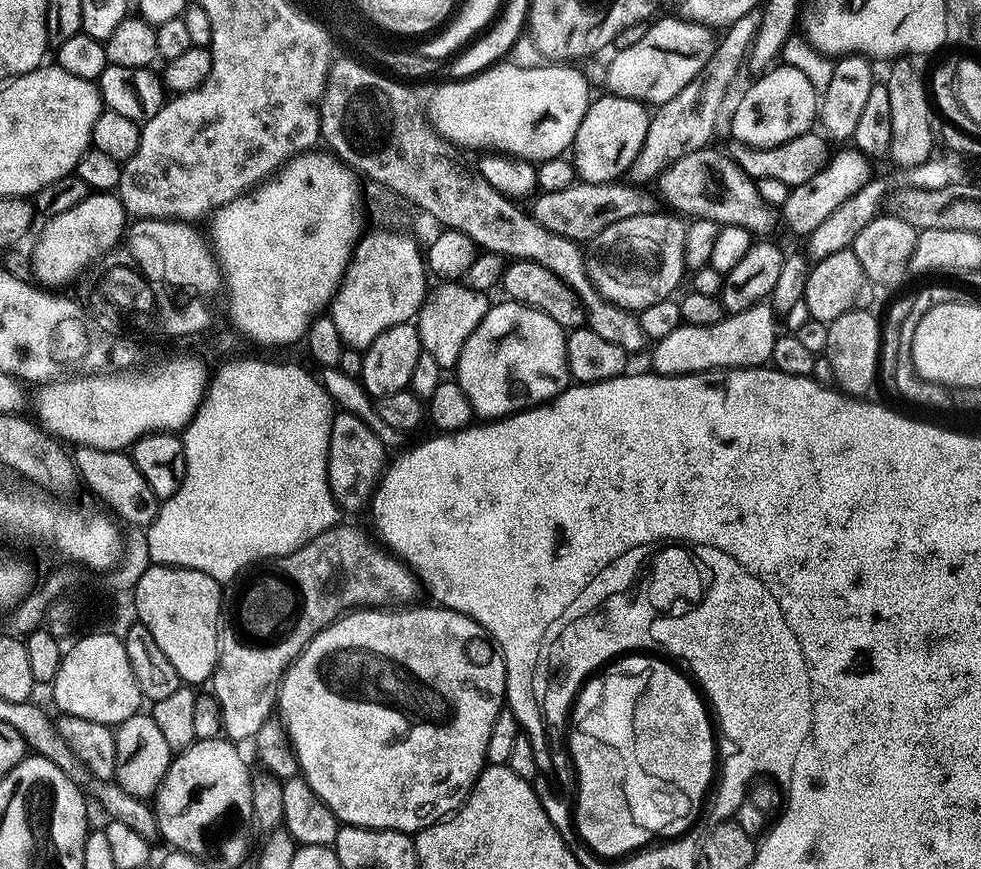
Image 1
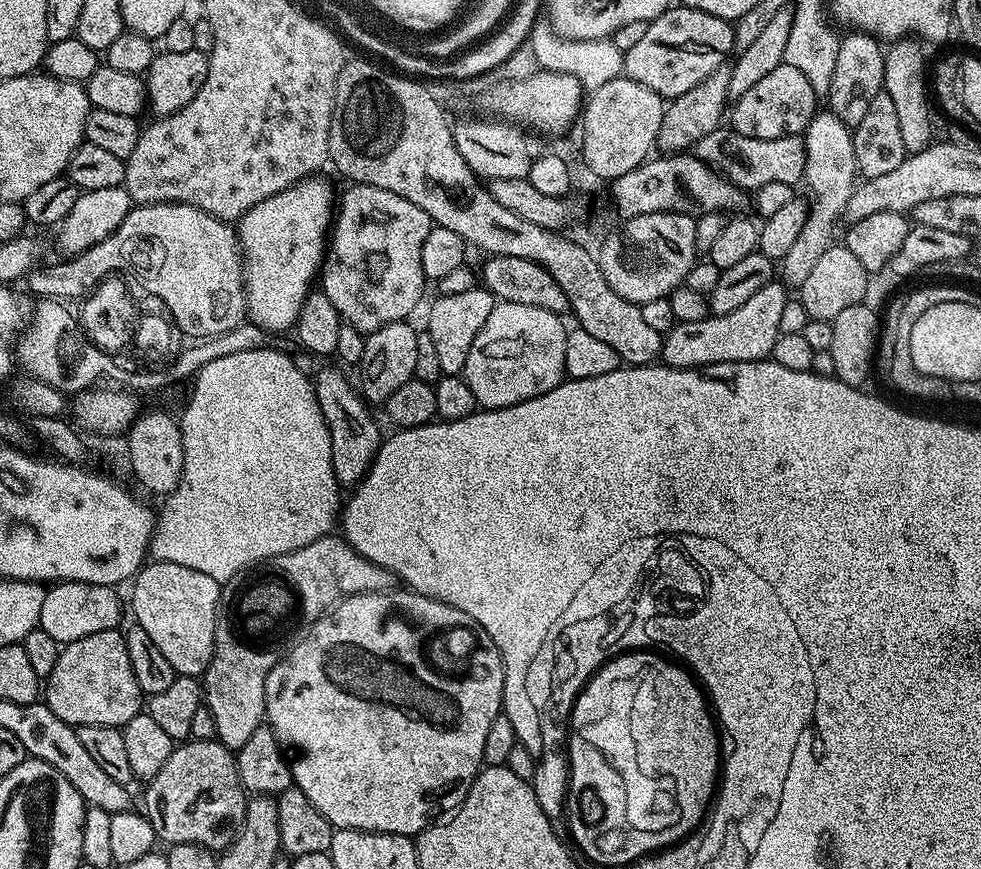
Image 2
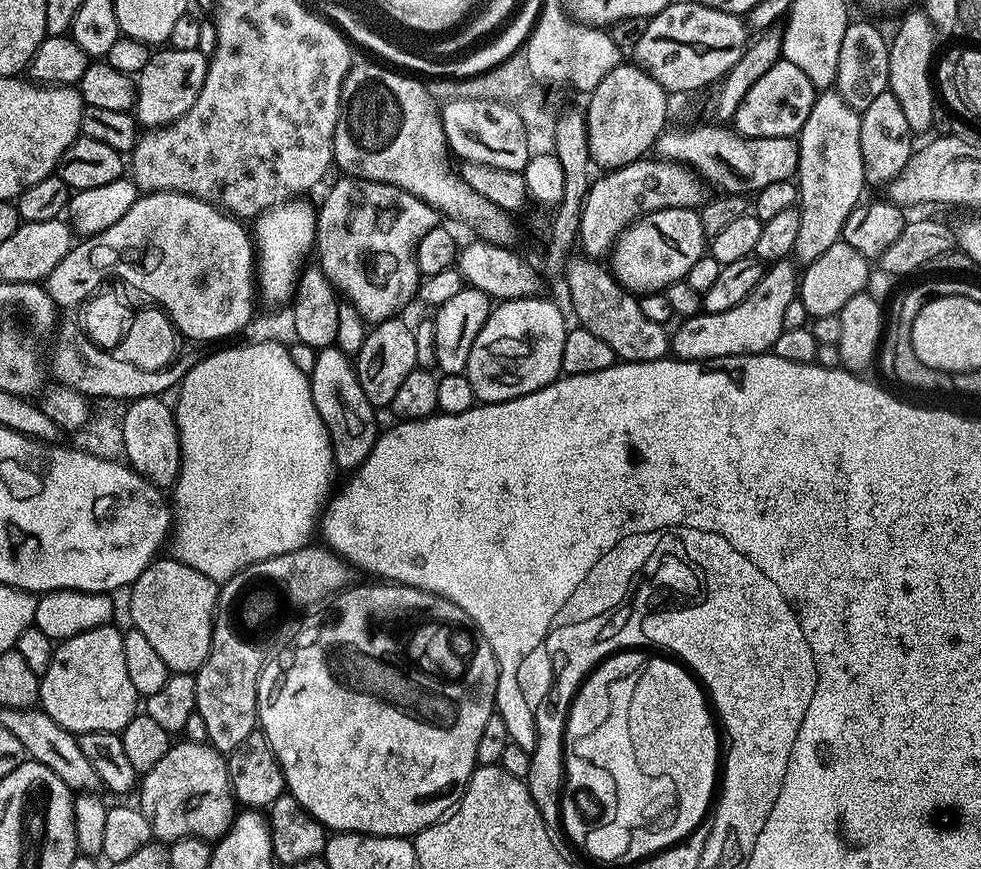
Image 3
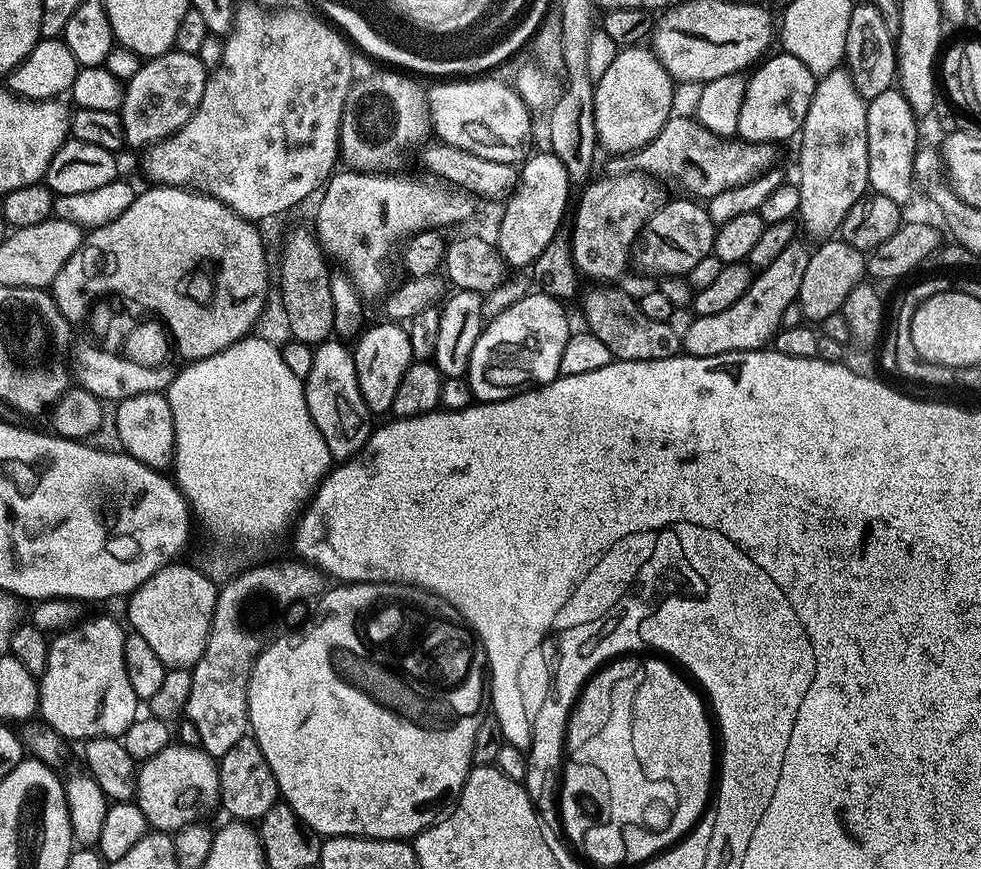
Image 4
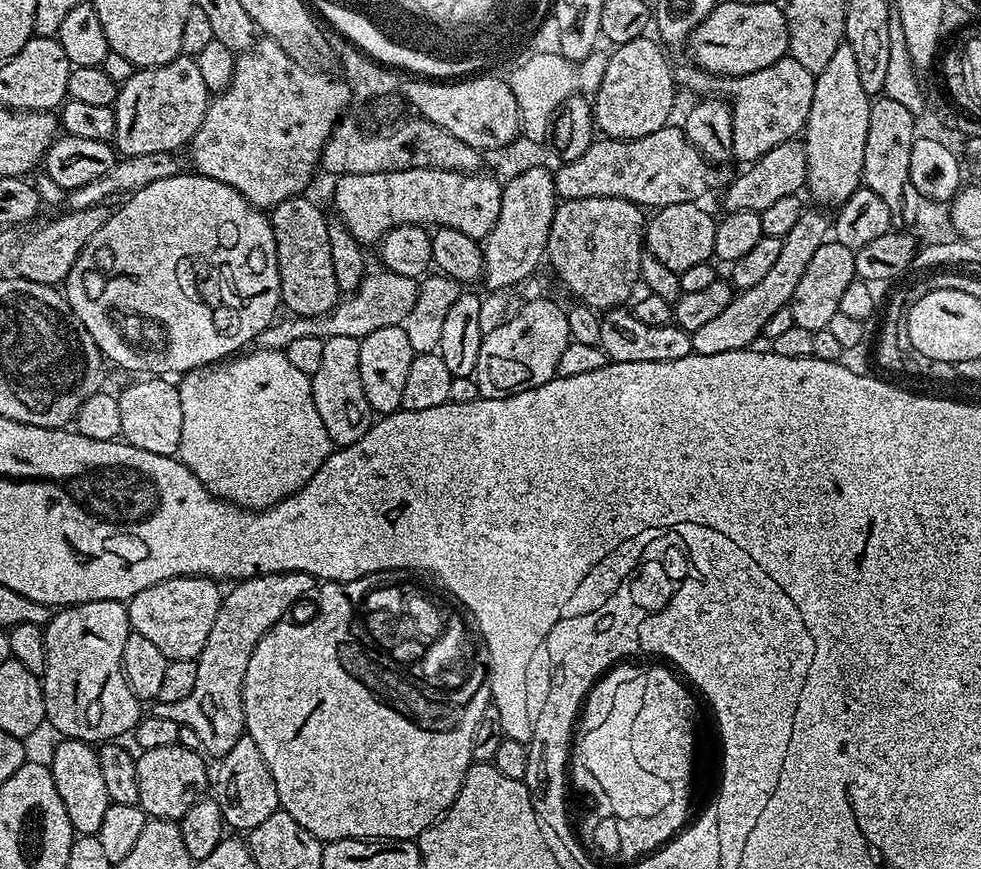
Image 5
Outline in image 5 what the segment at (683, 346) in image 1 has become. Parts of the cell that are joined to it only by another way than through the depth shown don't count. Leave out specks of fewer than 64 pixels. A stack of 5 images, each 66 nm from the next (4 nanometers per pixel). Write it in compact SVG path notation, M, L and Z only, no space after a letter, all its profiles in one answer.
M805 210L802 218L790 229L782 240L782 251L774 261L774 266L754 286L737 291L733 295L730 306L722 310L722 314L716 315L710 322L691 329L692 351L697 356L706 354L726 354L737 352L743 348L752 348L756 339L764 336L764 327L778 310L791 305L794 290L798 290L798 281L802 279L802 273L806 271L806 265L818 246L826 243L830 236L830 216L824 212L812 212Z

